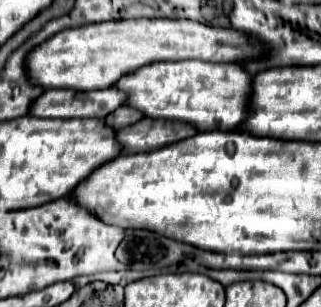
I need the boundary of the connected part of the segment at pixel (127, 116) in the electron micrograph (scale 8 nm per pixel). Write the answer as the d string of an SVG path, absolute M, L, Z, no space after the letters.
M120 106L118 110L114 110L112 114L108 114L106 118L104 118L104 122L106 122L106 126L110 126L110 128L124 128L124 126L128 126L128 124L134 124L136 120L140 120L142 116L140 116L140 112L136 112L134 108L124 108L124 106Z

